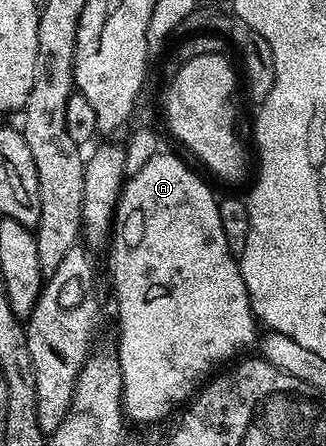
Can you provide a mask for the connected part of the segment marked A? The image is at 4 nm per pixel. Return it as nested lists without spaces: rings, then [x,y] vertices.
[[[159,151],[152,159],[148,159],[148,163],[144,163],[144,167],[140,167],[140,171],[131,173],[125,178],[122,195],[114,210],[112,236],[109,238],[108,246],[110,245],[110,273],[114,276],[114,297],[118,300],[118,349],[116,348],[116,356],[120,363],[120,375],[122,376],[122,408],[129,420],[131,417],[132,420],[139,421],[142,425],[150,425],[153,421],[162,421],[177,405],[179,407],[185,406],[199,392],[200,386],[215,370],[233,362],[235,358],[242,355],[237,355],[237,353],[244,352],[253,341],[255,344],[256,338],[259,336],[260,325],[250,306],[248,291],[244,287],[242,270],[235,254],[230,252],[228,239],[224,239],[224,231],[220,228],[218,203],[219,198],[214,197],[213,191],[176,154]]]

